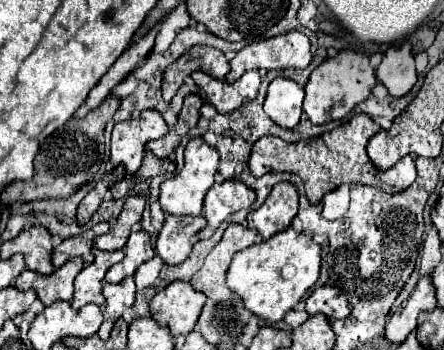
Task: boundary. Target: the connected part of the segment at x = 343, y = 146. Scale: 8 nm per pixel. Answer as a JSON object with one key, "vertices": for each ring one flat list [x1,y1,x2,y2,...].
{"vertices":[[358,113,344,125,340,125,320,137,300,141,300,143,286,143,278,137,266,135,258,143,254,143,250,159,248,159,248,167,254,177,260,177,270,171,298,173,298,177,304,181,306,197,312,205,320,203,328,191,334,191,342,183,348,183,348,185,362,183,362,185,380,187,386,193,400,193,414,183,414,177,416,177,414,159,407,155,404,159,400,159,392,169,378,171,368,161,368,155,366,155,366,145,370,141,370,137,376,133,376,127,380,127,380,125,376,125,366,113]]}

